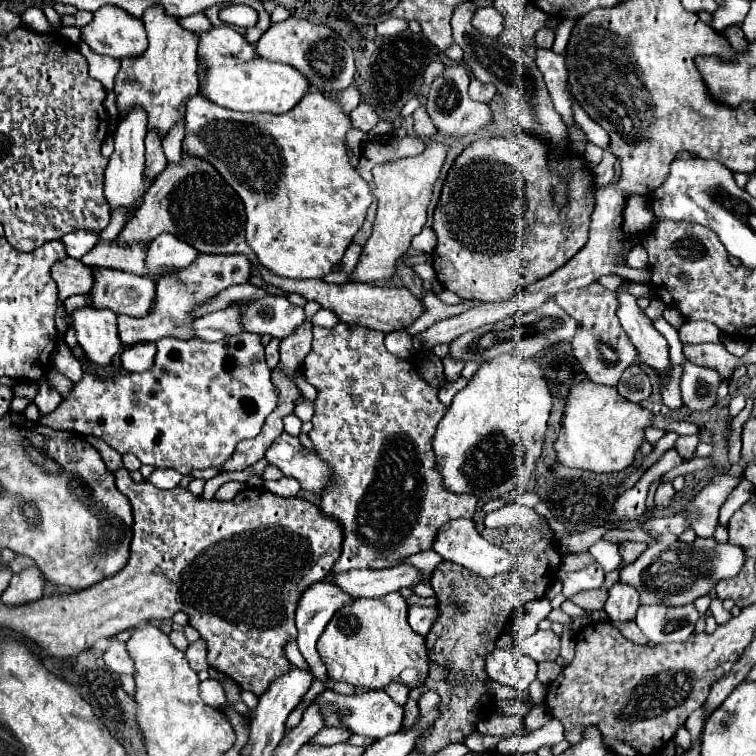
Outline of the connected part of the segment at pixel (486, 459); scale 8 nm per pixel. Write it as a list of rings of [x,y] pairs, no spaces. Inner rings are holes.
[[[500,355],[484,361],[468,385],[456,393],[434,435],[434,453],[446,487],[490,499],[526,485],[542,453],[552,407],[554,395],[538,359]]]

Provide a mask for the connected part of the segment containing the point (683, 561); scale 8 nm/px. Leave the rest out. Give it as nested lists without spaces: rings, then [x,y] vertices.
[[[696,537],[692,543],[686,541],[674,541],[672,545],[666,545],[662,541],[650,545],[632,565],[624,567],[620,571],[620,581],[626,581],[630,585],[634,585],[640,591],[640,603],[642,605],[672,605],[672,607],[680,607],[680,605],[688,605],[694,603],[698,597],[704,595],[712,595],[712,589],[722,581],[722,579],[730,579],[736,577],[742,567],[746,565],[746,551],[738,545],[732,543],[718,543],[714,537]]]

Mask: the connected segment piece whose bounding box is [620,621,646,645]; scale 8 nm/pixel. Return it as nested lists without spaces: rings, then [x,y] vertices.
[[[624,623],[622,627],[620,627],[620,631],[622,631],[622,635],[626,637],[626,639],[630,639],[632,643],[638,643],[638,645],[644,645],[646,643],[646,637],[642,637],[642,631],[638,629],[638,625],[636,623]]]

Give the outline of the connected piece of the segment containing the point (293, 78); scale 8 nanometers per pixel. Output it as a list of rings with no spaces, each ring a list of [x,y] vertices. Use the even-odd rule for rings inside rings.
[[[214,27],[208,33],[198,33],[200,37],[200,59],[204,59],[208,63],[208,71],[202,85],[202,93],[214,101],[220,107],[232,109],[232,111],[242,111],[242,113],[286,113],[292,107],[296,107],[300,103],[300,99],[312,91],[310,79],[304,77],[304,73],[300,73],[298,69],[286,65],[286,63],[274,63],[274,61],[266,61],[256,53],[256,47],[252,43],[248,43],[238,31],[234,31],[234,41],[230,41],[230,49],[234,49],[234,55],[230,55],[230,59],[224,59],[224,47],[222,47],[222,55],[220,55],[220,45],[214,49],[210,49],[208,45],[208,37],[224,37],[224,27]],[[254,57],[254,61],[236,61],[238,59],[250,59]]]

